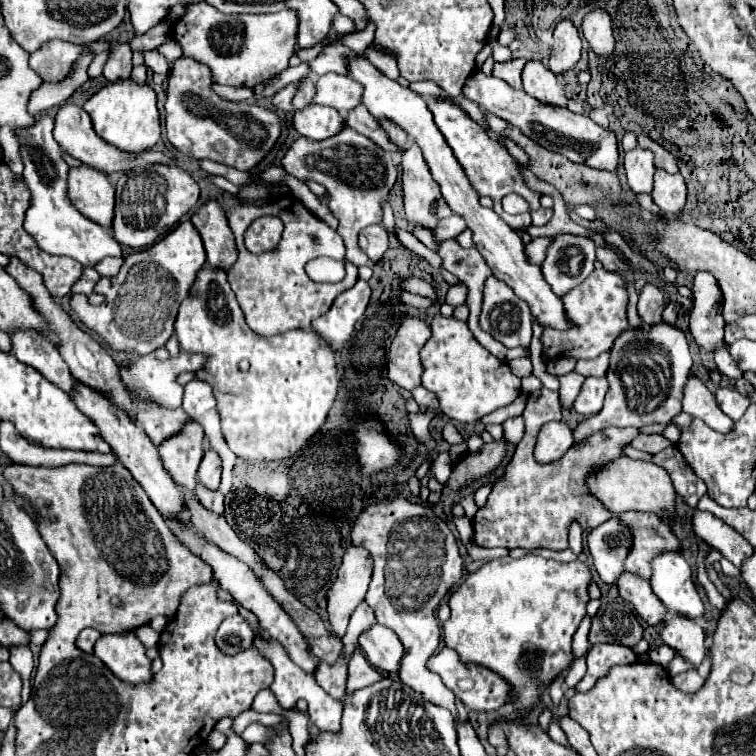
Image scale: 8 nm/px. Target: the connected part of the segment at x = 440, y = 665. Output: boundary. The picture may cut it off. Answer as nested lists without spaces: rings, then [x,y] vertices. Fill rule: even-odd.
[[[443,648],[437,654],[433,654],[427,660],[427,668],[435,674],[441,676],[443,684],[465,704],[465,708],[469,710],[499,710],[507,700],[509,700],[509,688],[507,684],[503,686],[503,680],[499,680],[499,676],[495,676],[495,672],[487,672],[487,668],[477,666],[477,664],[463,664],[459,660],[459,656],[455,656],[455,650],[451,648]]]

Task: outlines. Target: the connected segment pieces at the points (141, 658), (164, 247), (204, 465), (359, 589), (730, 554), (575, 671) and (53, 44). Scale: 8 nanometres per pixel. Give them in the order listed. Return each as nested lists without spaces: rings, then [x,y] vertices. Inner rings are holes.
[[[133,632],[105,634],[95,644],[95,656],[127,684],[149,684],[153,680],[151,660]]]
[[[183,220],[173,232],[169,232],[151,248],[125,256],[117,276],[99,278],[93,292],[105,296],[101,306],[91,306],[87,302],[87,294],[71,296],[69,304],[81,324],[93,330],[105,344],[111,346],[111,350],[125,352],[129,356],[145,356],[165,346],[167,340],[175,334],[173,324],[177,310],[189,296],[201,266],[205,266],[201,236],[191,220]]]
[[[215,450],[205,452],[205,456],[201,460],[201,466],[199,466],[199,472],[197,472],[197,480],[209,490],[219,488],[219,482],[221,482],[221,458],[217,456]]]
[[[355,546],[347,548],[337,580],[327,594],[329,624],[331,624],[331,632],[337,638],[345,636],[349,616],[365,600],[371,582],[371,568],[373,568],[371,556],[367,556],[363,548],[355,548]]]
[[[695,510],[693,530],[701,540],[705,540],[711,548],[719,550],[737,568],[741,568],[743,562],[749,560],[751,554],[755,552],[751,548],[751,544],[747,544],[747,540],[743,540],[743,536],[739,536],[729,524],[715,518],[711,512]]]
[[[580,657],[569,667],[564,682],[569,688],[574,688],[584,677],[587,670],[585,657]]]
[[[51,40],[47,44],[43,44],[43,48],[35,50],[29,58],[29,66],[41,76],[41,80],[47,82],[57,82],[63,80],[69,70],[71,64],[87,50],[93,50],[95,55],[100,54],[107,48],[105,40],[97,40],[91,44],[71,44],[71,42],[61,42],[61,40]]]

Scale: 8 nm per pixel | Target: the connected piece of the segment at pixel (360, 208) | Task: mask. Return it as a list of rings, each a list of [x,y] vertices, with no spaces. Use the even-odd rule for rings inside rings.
[[[345,126],[327,140],[315,142],[297,138],[283,156],[283,168],[301,182],[313,180],[327,188],[329,200],[321,198],[321,202],[325,202],[339,220],[337,232],[341,234],[347,248],[345,260],[355,266],[369,264],[369,258],[357,246],[357,234],[365,226],[381,224],[381,202],[389,196],[393,184],[397,182],[397,168],[393,164],[391,152],[379,148],[369,138]]]

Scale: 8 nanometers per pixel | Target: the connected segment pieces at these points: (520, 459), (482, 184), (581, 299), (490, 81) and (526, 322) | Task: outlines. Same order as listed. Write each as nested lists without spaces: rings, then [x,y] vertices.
[[[541,388],[535,394],[529,394],[527,406],[523,410],[525,436],[517,444],[511,462],[505,466],[503,476],[495,482],[489,502],[477,510],[473,518],[475,544],[483,548],[547,548],[547,550],[565,550],[567,534],[573,520],[577,520],[583,532],[593,530],[597,524],[603,524],[611,518],[607,506],[597,500],[587,486],[587,476],[599,470],[601,466],[625,456],[623,448],[633,442],[639,434],[637,428],[605,428],[595,436],[587,438],[583,444],[571,446],[563,458],[551,464],[539,464],[533,458],[533,446],[541,427],[551,421],[562,419],[562,408],[557,392]]]
[[[447,96],[429,98],[429,100],[427,100],[427,108],[429,108],[431,114],[435,116],[435,124],[437,124],[437,128],[441,130],[441,134],[445,136],[447,144],[451,146],[451,150],[455,152],[455,158],[459,160],[459,164],[461,164],[463,170],[467,172],[467,176],[469,176],[469,180],[471,180],[471,186],[473,186],[481,196],[493,198],[493,210],[495,210],[513,230],[521,230],[521,228],[531,226],[531,214],[529,214],[529,212],[525,212],[525,214],[521,214],[521,216],[511,216],[511,214],[503,212],[503,208],[501,208],[501,200],[503,200],[509,192],[515,192],[515,194],[523,196],[523,198],[529,202],[531,210],[539,210],[539,196],[541,196],[541,194],[539,194],[539,192],[531,192],[531,190],[523,184],[523,180],[521,180],[521,176],[519,176],[519,170],[517,170],[517,164],[515,164],[515,160],[509,156],[509,152],[507,152],[505,148],[501,148],[497,142],[489,140],[487,134],[485,134],[485,130],[483,130],[477,122],[473,122],[473,120],[467,116],[467,112],[465,112],[459,104],[455,104],[451,98],[447,98]]]
[[[593,270],[591,276],[575,286],[571,292],[565,294],[565,318],[571,324],[567,330],[557,328],[545,328],[541,334],[543,344],[543,358],[555,360],[555,358],[575,358],[575,360],[591,360],[599,354],[607,352],[619,332],[627,328],[627,290],[623,280],[605,270]]]
[[[473,72],[467,78],[463,96],[473,100],[475,104],[479,104],[479,108],[483,108],[483,110],[503,118],[507,124],[519,128],[525,136],[535,140],[539,146],[559,152],[573,162],[587,164],[587,166],[599,168],[599,170],[615,170],[615,166],[619,162],[617,140],[611,130],[595,124],[589,116],[575,114],[575,112],[571,112],[567,108],[559,108],[559,106],[547,106],[547,104],[535,100],[533,96],[525,94],[523,90],[507,88],[507,84],[503,84],[503,80],[499,80],[495,76],[485,76],[483,72]]]
[[[495,276],[485,280],[485,290],[483,290],[483,308],[479,316],[479,326],[487,334],[491,334],[497,342],[501,342],[507,348],[529,348],[533,330],[531,330],[531,316],[529,316],[529,306],[525,300],[517,298],[515,292]]]

